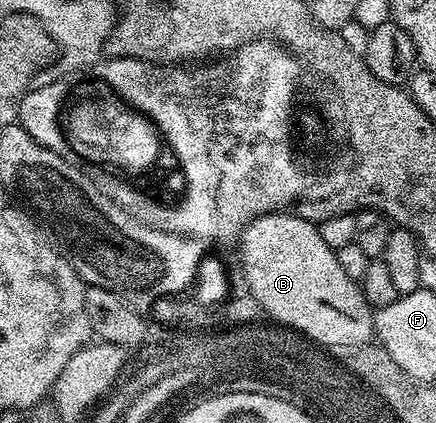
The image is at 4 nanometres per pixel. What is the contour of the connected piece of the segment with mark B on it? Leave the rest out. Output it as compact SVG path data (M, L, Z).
M292 212L263 214L255 218L249 226L243 227L238 239L240 250L244 253L244 278L255 302L267 306L269 319L299 332L306 338L323 340L330 345L366 345L374 338L374 310L364 299L364 292L355 278L346 276L342 264L338 264L336 251L322 240L317 223L307 222Z

